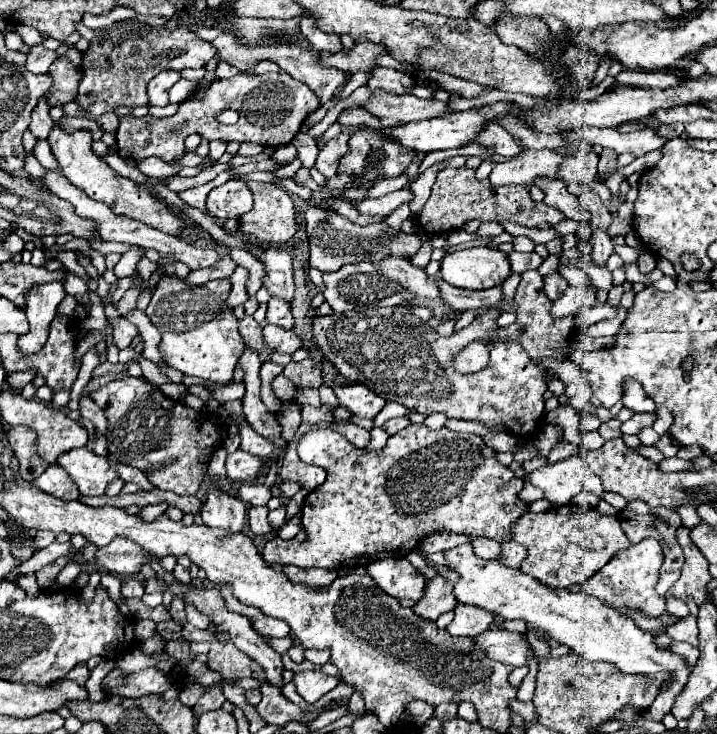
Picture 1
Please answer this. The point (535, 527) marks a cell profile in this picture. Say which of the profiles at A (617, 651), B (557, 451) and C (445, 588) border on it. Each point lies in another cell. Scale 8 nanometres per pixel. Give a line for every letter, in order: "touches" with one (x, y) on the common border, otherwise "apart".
A: touches (541, 581)
B: apart
C: apart

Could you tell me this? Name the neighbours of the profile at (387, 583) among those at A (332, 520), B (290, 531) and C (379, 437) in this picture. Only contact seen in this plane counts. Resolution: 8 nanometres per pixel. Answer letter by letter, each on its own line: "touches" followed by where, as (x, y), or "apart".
A: touches (385, 558)
B: apart
C: apart

